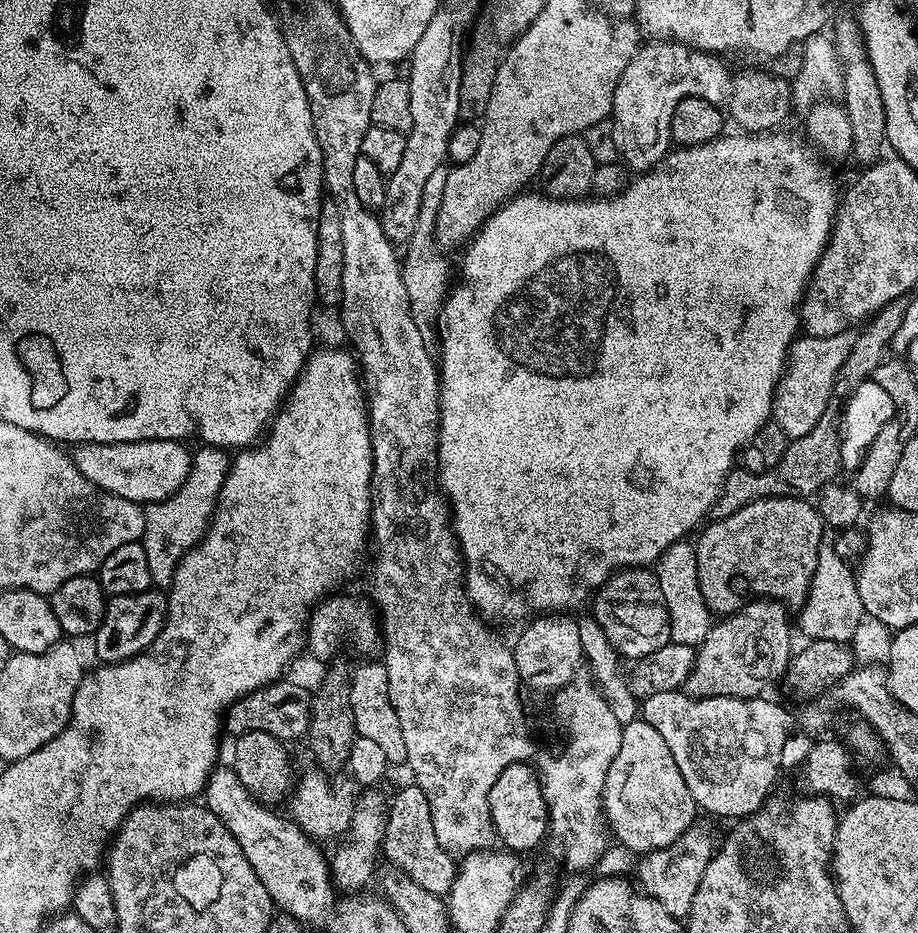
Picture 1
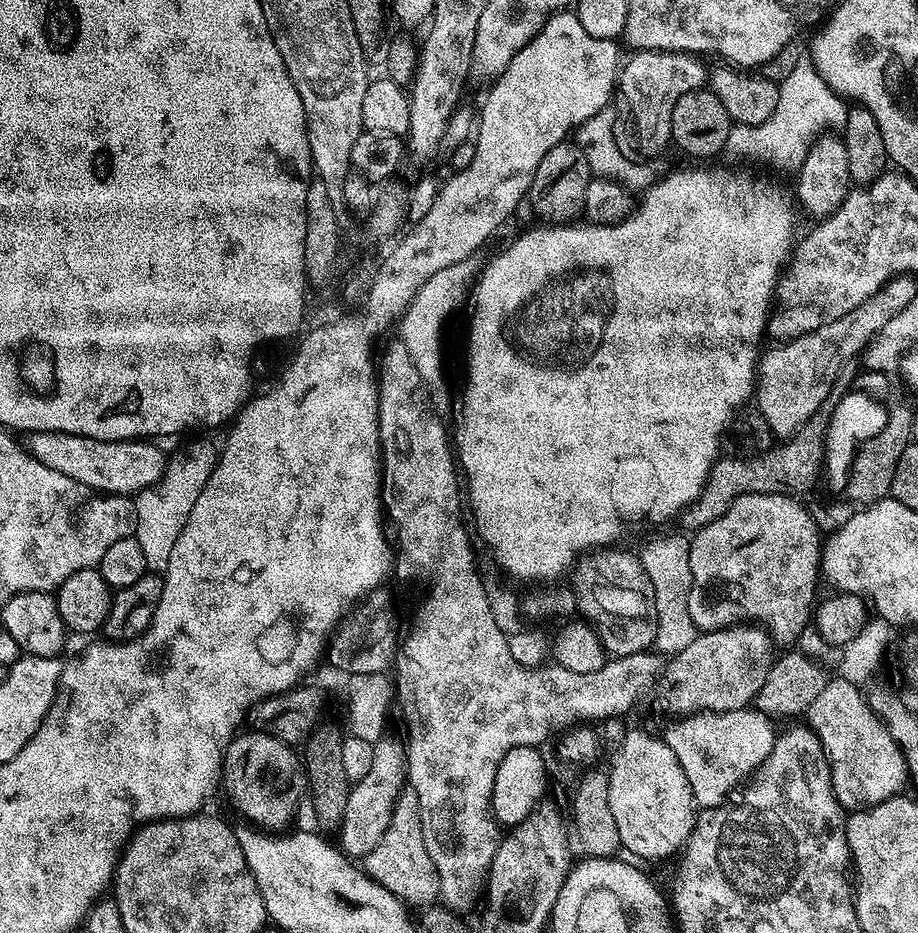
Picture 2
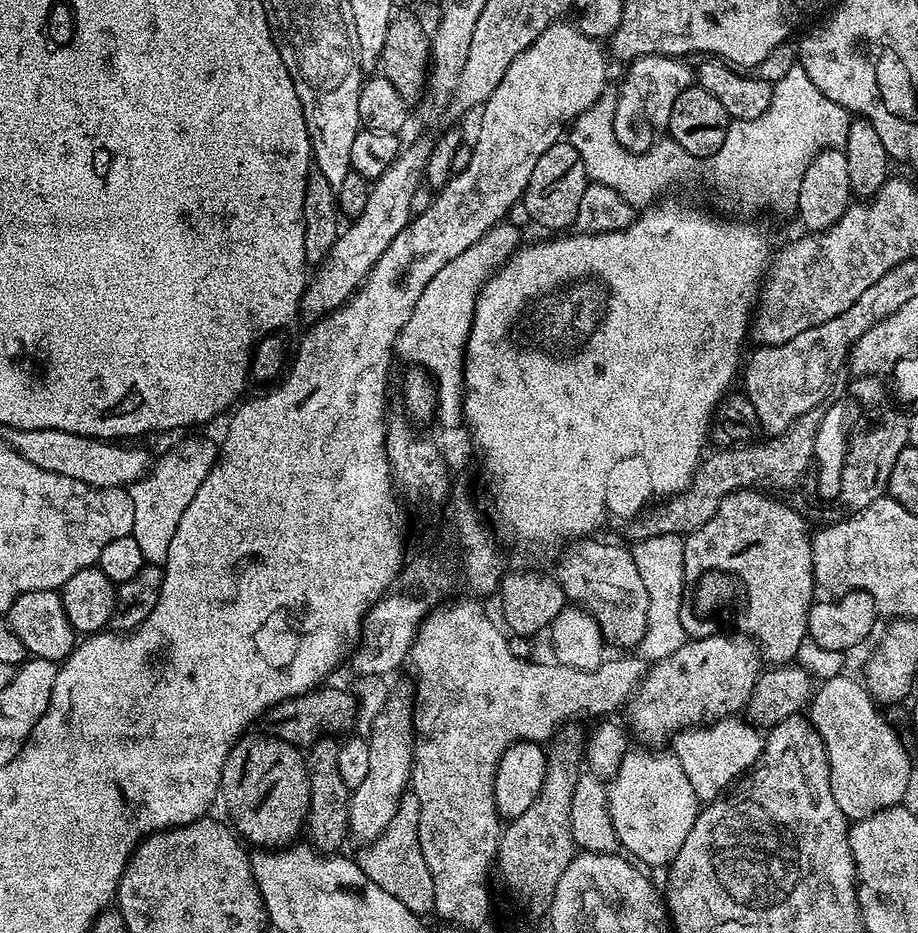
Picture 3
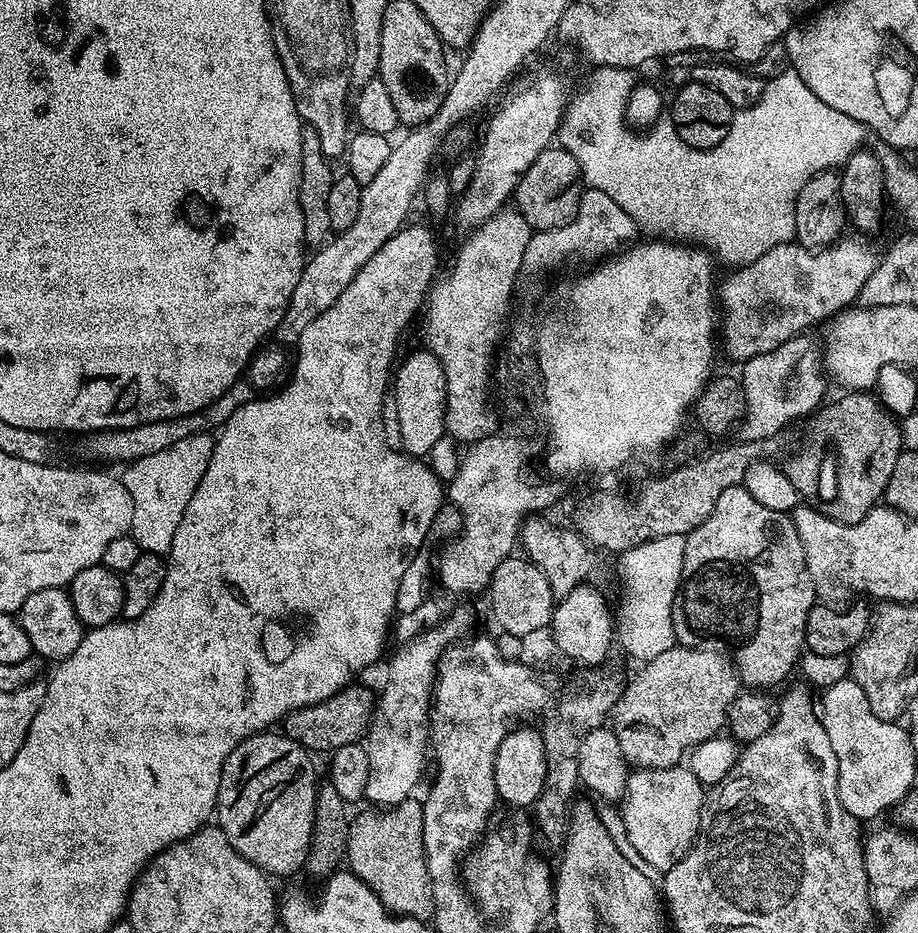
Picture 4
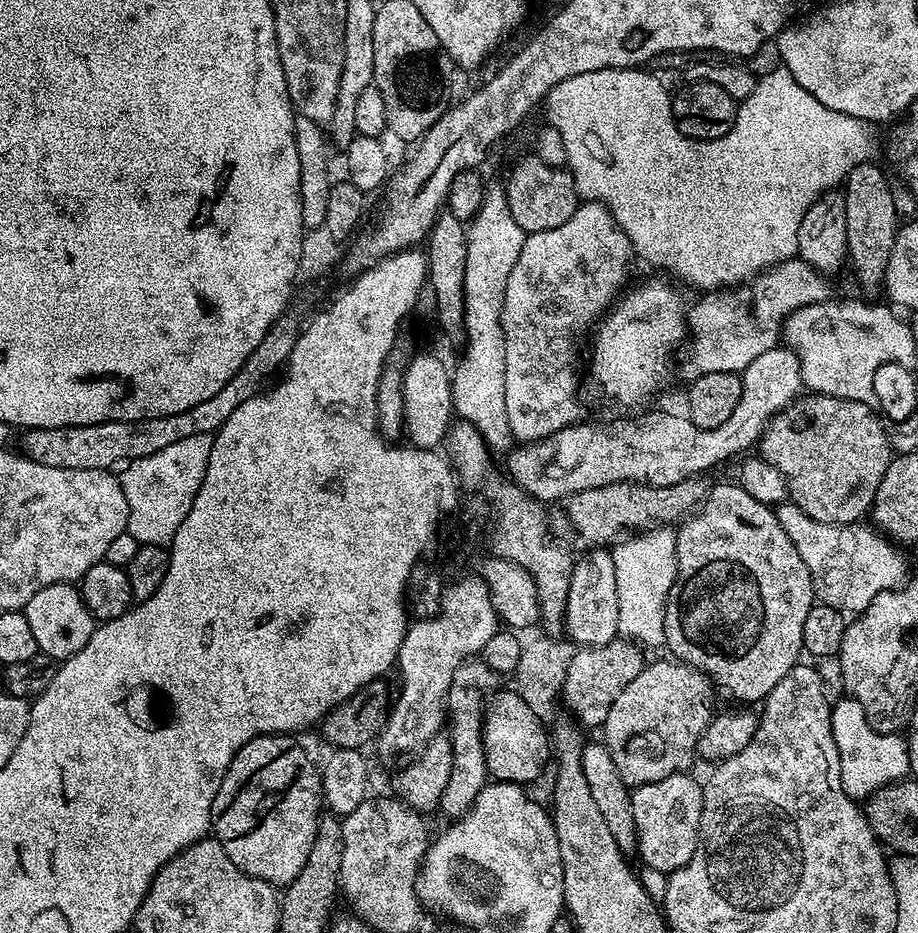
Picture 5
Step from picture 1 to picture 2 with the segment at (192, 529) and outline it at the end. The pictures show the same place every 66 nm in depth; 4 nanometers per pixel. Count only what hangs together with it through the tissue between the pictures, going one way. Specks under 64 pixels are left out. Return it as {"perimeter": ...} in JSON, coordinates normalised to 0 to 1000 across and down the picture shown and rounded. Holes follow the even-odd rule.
{"perimeter":[[[214,472],[210,476],[203,477],[188,493],[186,490],[179,511],[173,518],[167,523],[147,528],[148,568],[146,573],[150,585],[155,585],[155,594],[159,597],[162,614],[176,615],[183,610],[190,583],[194,581],[194,574],[198,572],[208,548],[211,547],[211,540],[216,538],[216,532],[229,517],[236,492],[236,477],[231,477],[227,472]]]}

